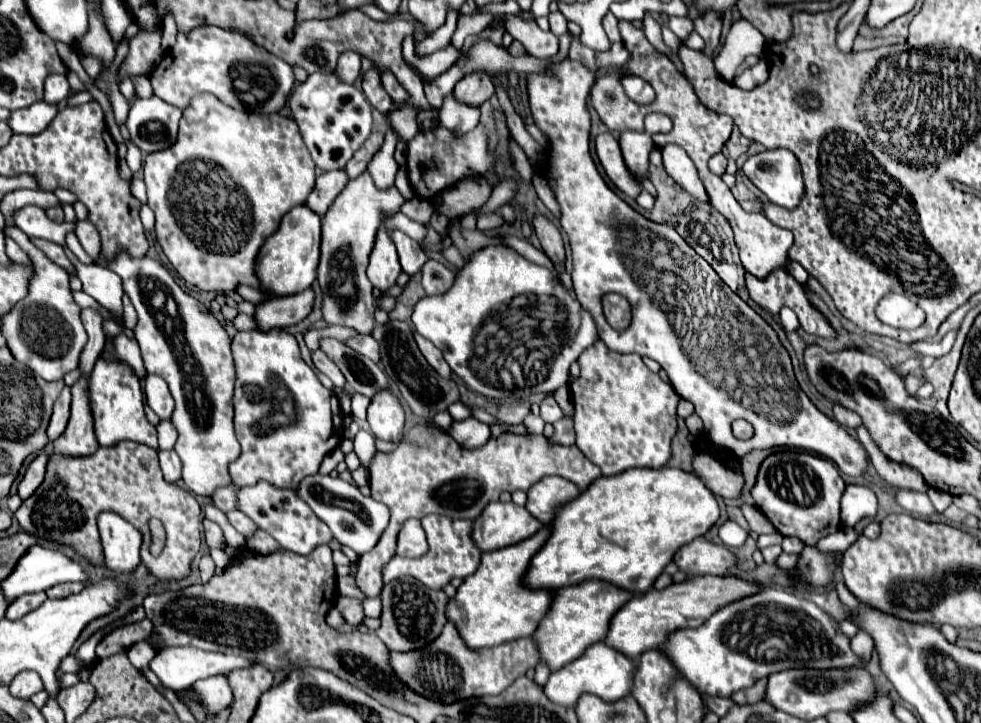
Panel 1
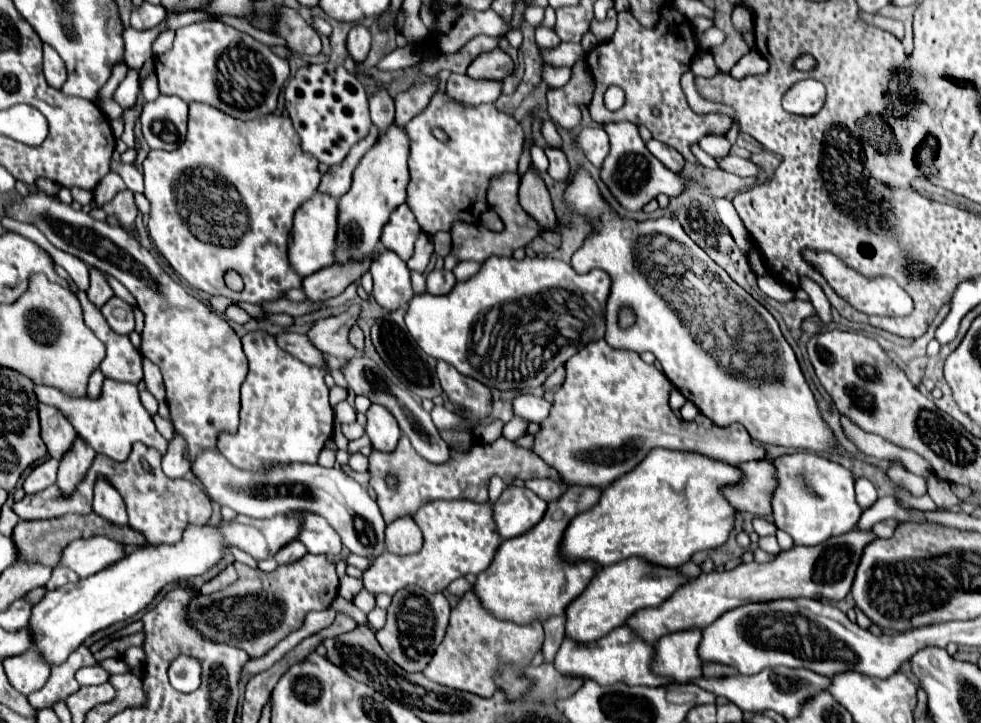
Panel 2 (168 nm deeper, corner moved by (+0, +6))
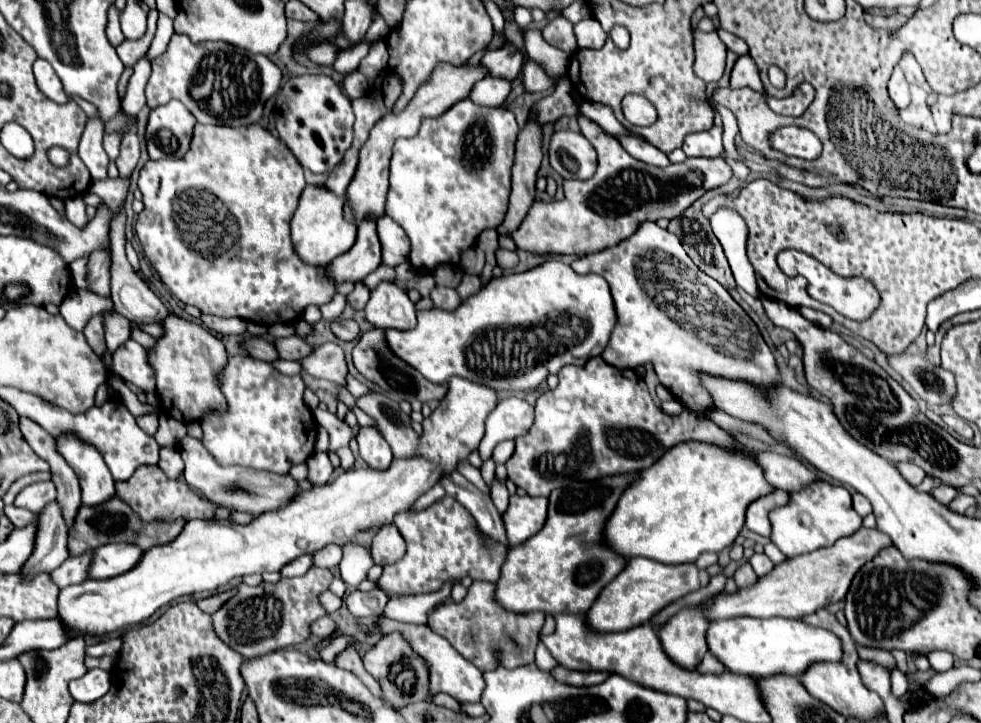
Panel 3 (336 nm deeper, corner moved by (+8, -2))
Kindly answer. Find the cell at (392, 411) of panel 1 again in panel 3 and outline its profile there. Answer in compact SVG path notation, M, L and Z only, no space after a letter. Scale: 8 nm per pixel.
M361 428L357 434L359 456L373 470L387 470L393 462L393 452L377 428Z

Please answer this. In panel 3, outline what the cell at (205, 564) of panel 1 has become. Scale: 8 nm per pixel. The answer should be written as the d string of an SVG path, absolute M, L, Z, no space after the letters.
M233 588L233 590L229 590L229 592L221 592L221 594L215 594L215 596L209 596L209 598L205 598L205 600L199 600L197 602L197 606L203 610L203 612L207 612L207 614L213 614L213 612L217 612L231 596L235 596L237 594L237 590Z

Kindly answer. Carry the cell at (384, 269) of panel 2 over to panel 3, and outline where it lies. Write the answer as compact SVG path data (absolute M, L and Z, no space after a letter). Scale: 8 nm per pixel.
M381 282L371 290L371 298L365 306L367 320L375 328L397 328L411 330L415 328L415 306L409 300L407 292L397 288L393 282Z

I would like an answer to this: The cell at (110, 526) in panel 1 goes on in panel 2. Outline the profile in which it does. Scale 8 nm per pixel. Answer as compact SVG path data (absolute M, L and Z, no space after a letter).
M103 478L97 480L95 486L95 498L93 498L93 512L99 514L101 518L105 518L107 522L115 524L115 526L127 526L127 512L125 512L125 504L123 498L119 496L119 492Z

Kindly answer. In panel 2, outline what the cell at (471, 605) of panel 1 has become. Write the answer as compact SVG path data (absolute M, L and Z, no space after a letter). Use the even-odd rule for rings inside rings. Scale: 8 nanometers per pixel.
M567 486L563 492L563 500L549 504L545 516L537 526L519 538L505 540L489 564L487 570L477 574L477 582L473 584L473 592L479 598L481 606L499 620L509 620L513 624L531 624L535 620L545 622L551 616L561 616L563 608L577 596L581 588L591 582L595 574L595 564L567 564L559 558L559 542L563 538L563 530L569 520L583 510L589 510L597 504L601 490L587 486ZM561 568L561 576L557 576Z

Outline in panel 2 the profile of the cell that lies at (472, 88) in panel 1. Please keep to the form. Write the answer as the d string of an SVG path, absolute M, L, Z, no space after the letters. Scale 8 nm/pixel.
M499 48L477 56L467 68L467 76L471 76L473 80L499 80L501 82L511 72L513 72L513 60Z

